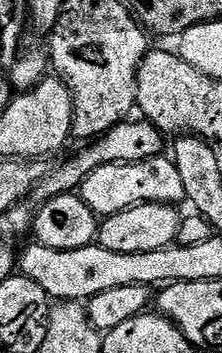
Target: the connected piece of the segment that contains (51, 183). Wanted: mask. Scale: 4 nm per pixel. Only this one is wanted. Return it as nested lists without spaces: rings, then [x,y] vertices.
[[[135,117],[130,121],[120,121],[113,129],[109,129],[105,134],[98,136],[91,142],[96,143],[89,144],[84,151],[79,151],[72,159],[65,160],[56,171],[55,168],[48,170],[47,176],[38,183],[33,192],[33,199],[36,199],[36,204],[42,205],[58,195],[70,195],[78,192],[80,185],[85,181],[85,177],[89,177],[89,173],[93,173],[93,169],[101,169],[101,165],[136,163],[137,161],[151,159],[155,155],[164,154],[165,151],[163,148],[163,142],[165,142],[163,132],[142,117]]]

